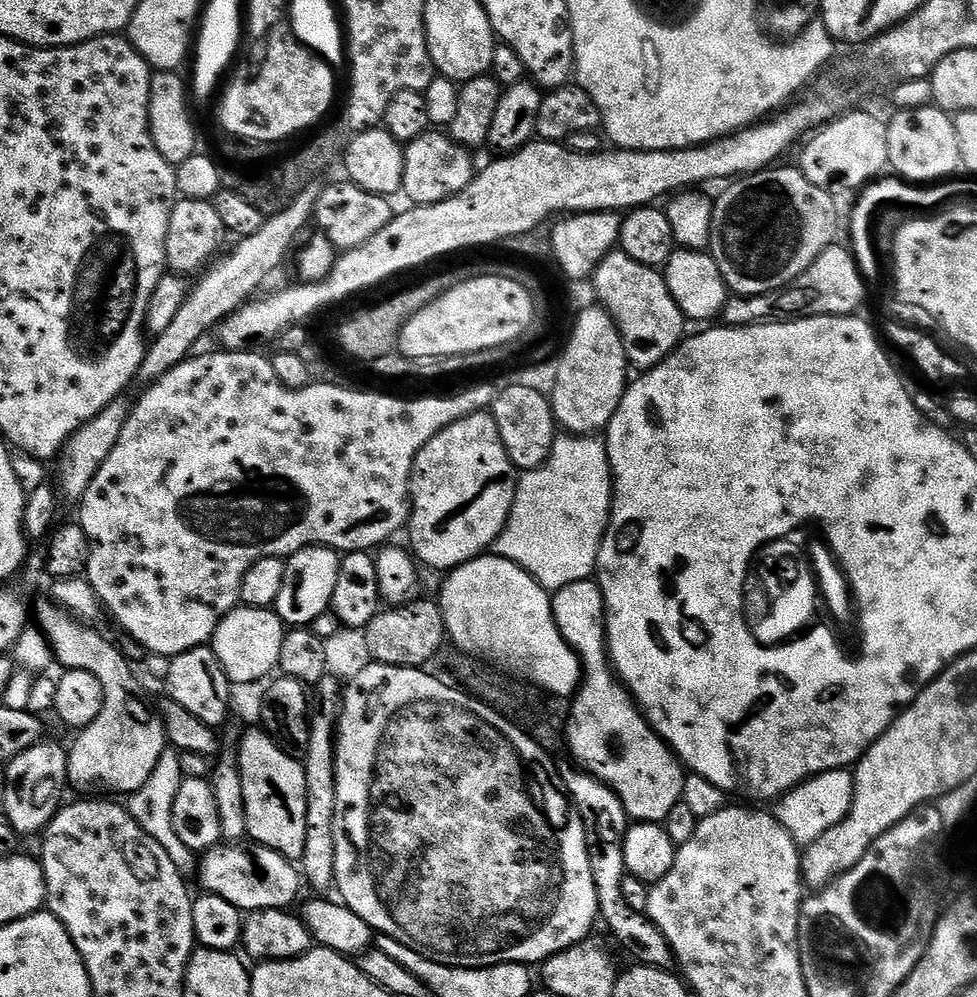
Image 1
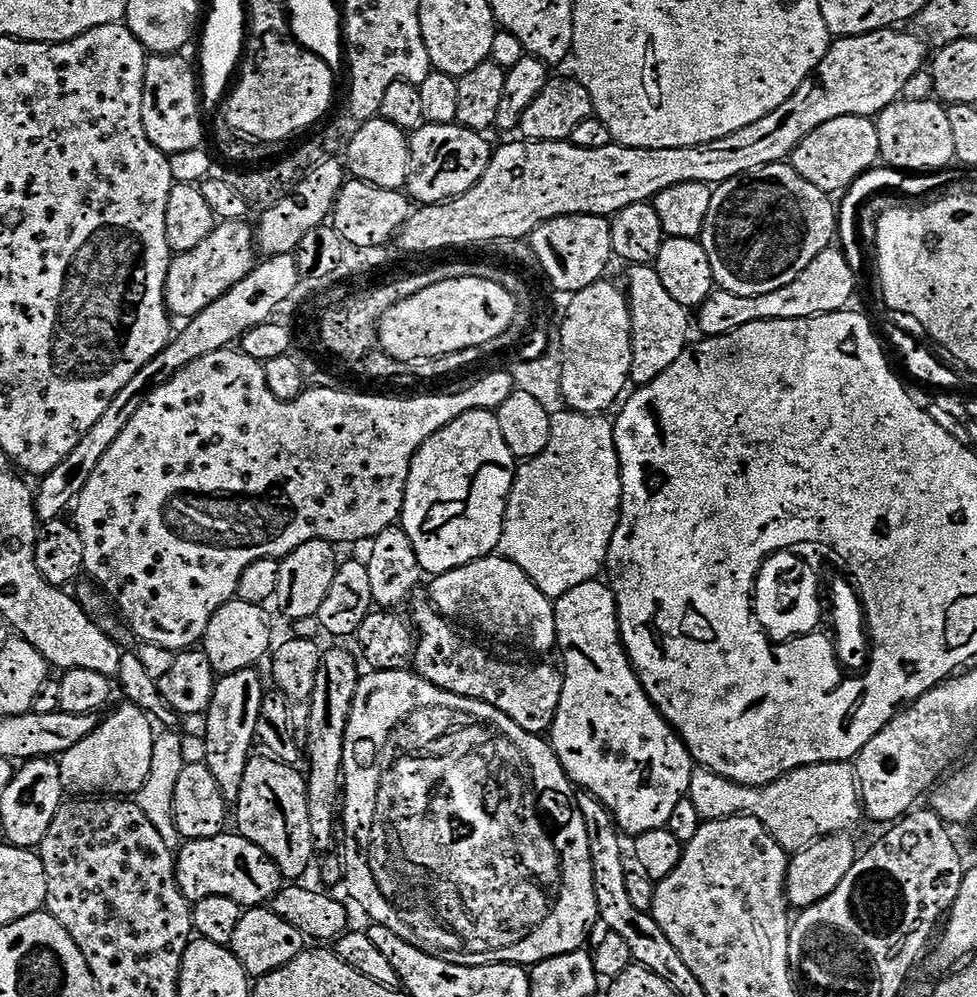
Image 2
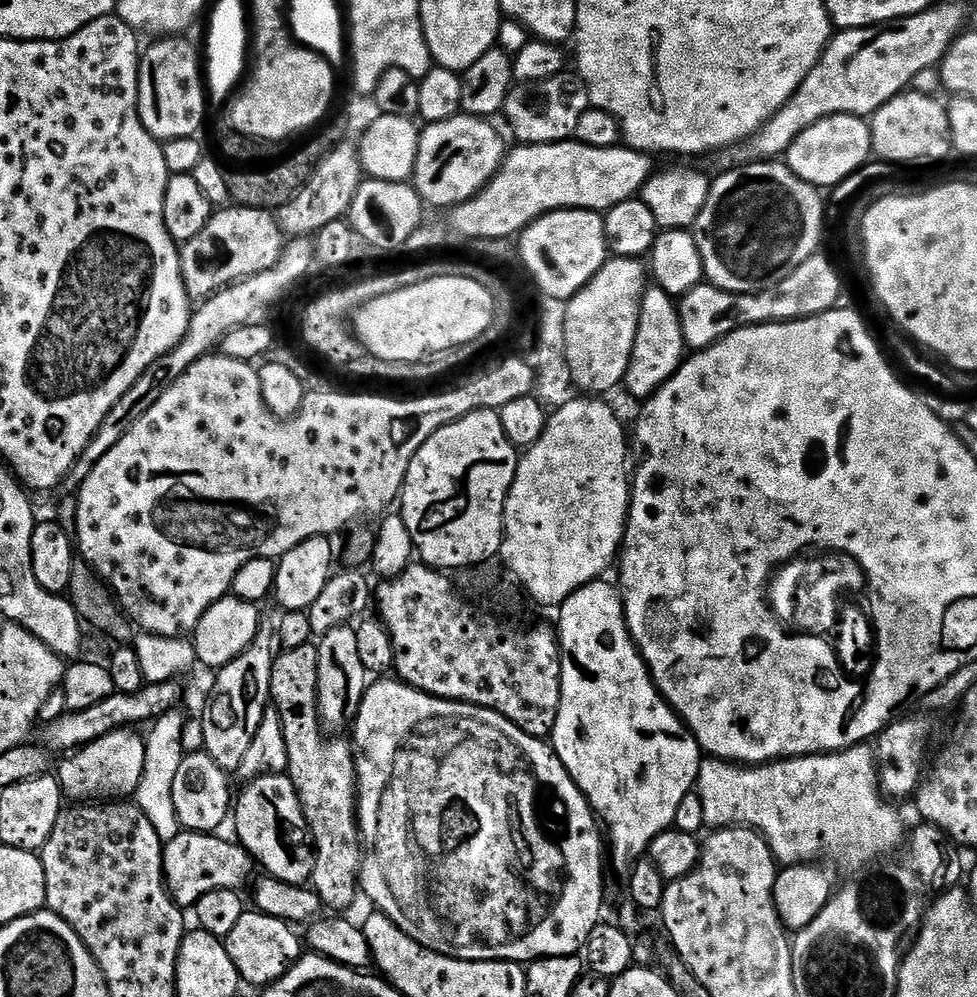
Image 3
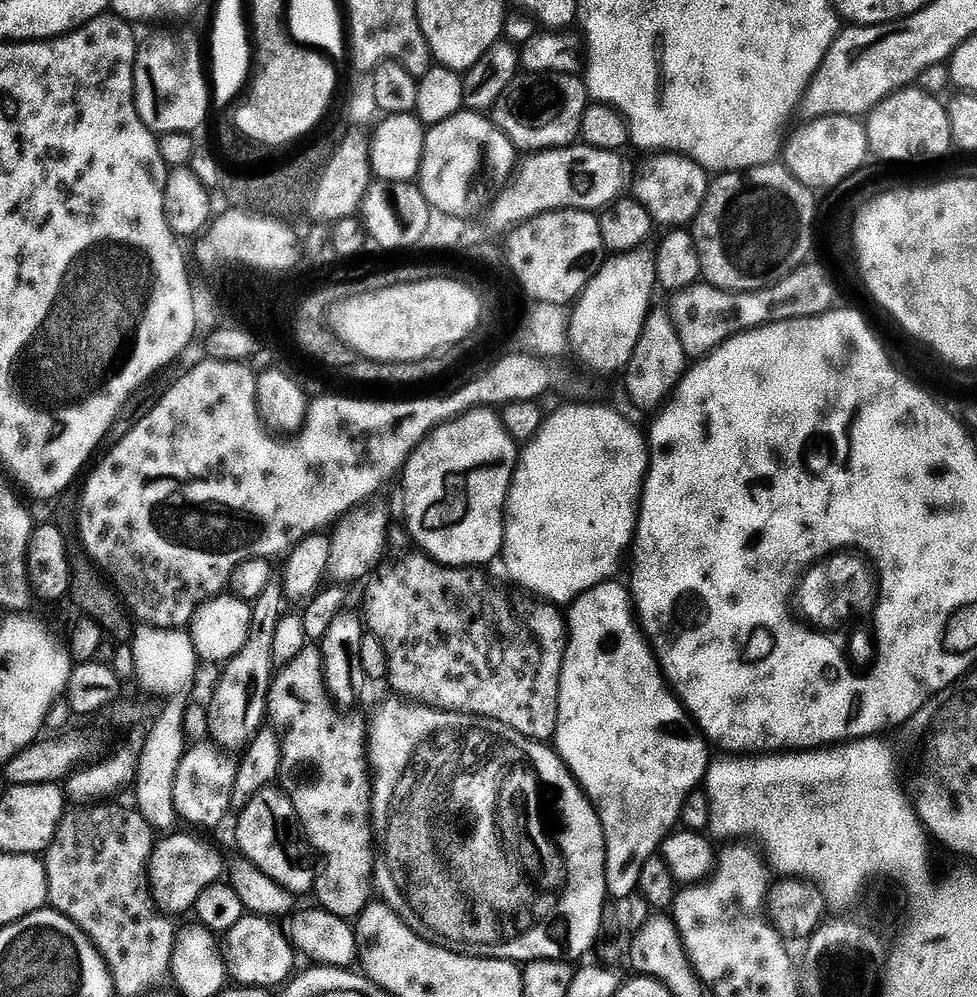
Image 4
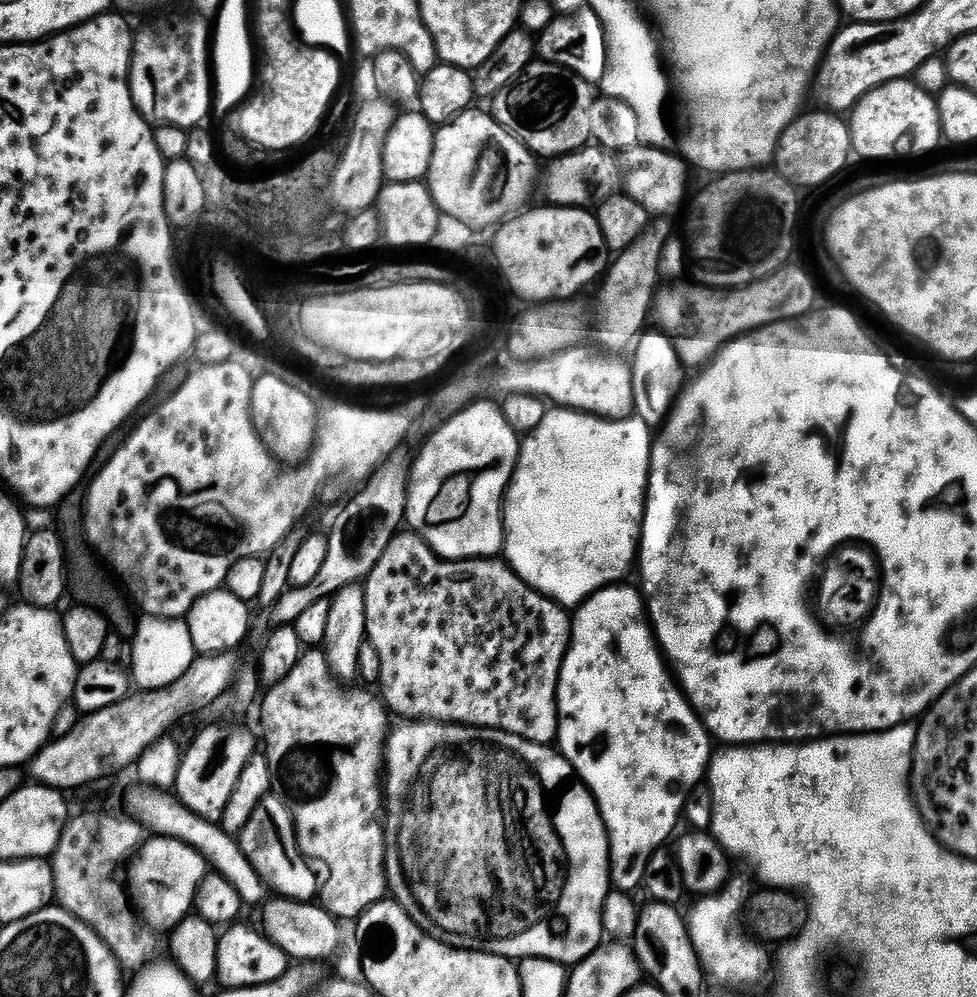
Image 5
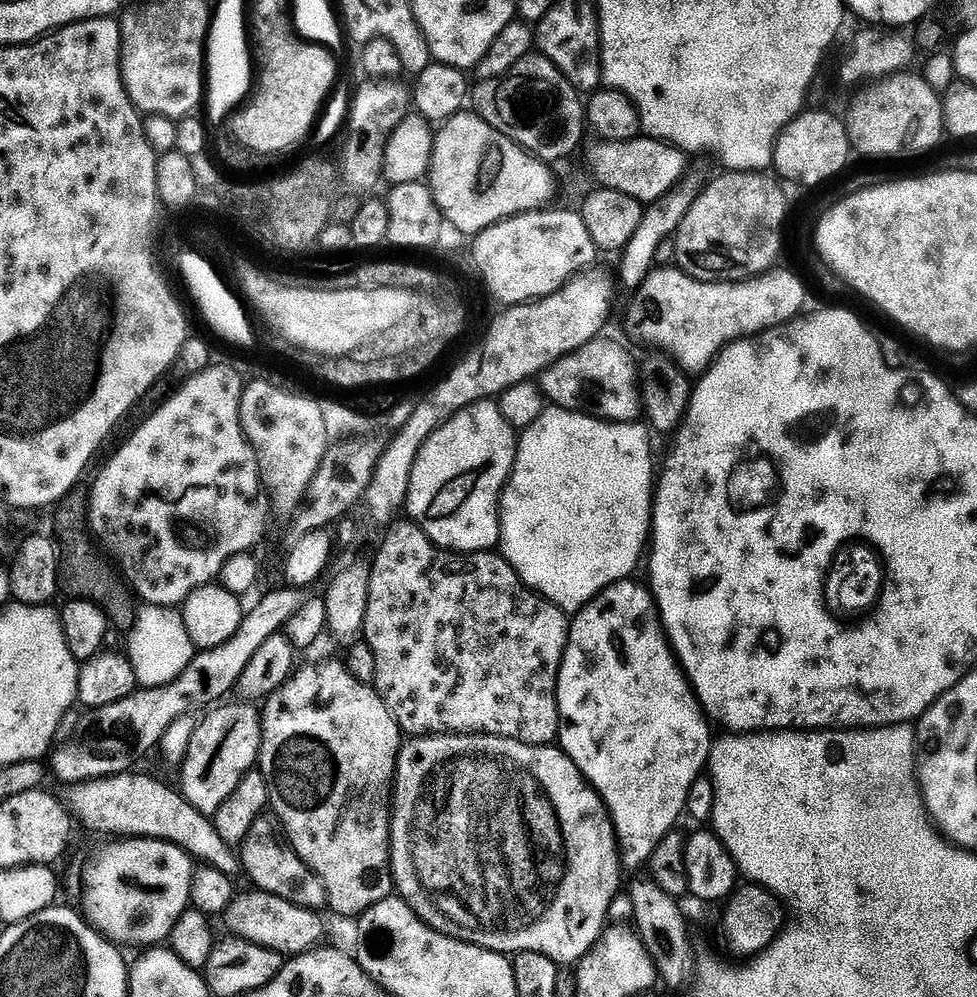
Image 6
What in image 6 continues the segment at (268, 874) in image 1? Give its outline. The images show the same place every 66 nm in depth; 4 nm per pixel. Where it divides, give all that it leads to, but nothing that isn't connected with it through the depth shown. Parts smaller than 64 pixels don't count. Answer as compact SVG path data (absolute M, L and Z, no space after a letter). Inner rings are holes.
M120 838L105 844L108 845L84 868L84 920L105 940L124 950L147 950L153 946L163 945L171 937L176 919L189 907L194 871L193 857L183 852L176 844L165 840Z

